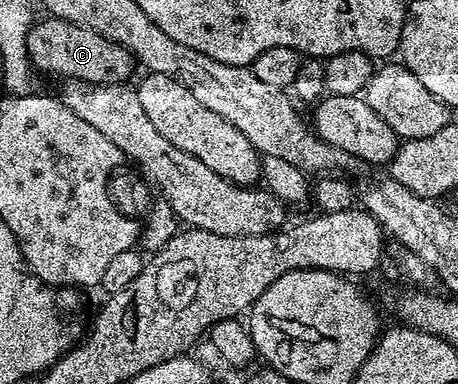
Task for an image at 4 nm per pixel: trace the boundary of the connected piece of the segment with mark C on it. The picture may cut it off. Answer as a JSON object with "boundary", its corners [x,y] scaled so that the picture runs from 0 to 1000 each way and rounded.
{"boundary":[[[122,47],[83,49],[59,89],[63,161],[83,190],[133,198],[142,208],[179,208],[201,219],[271,219],[295,180],[295,148],[260,109],[225,99],[192,68],[172,68]]]}

